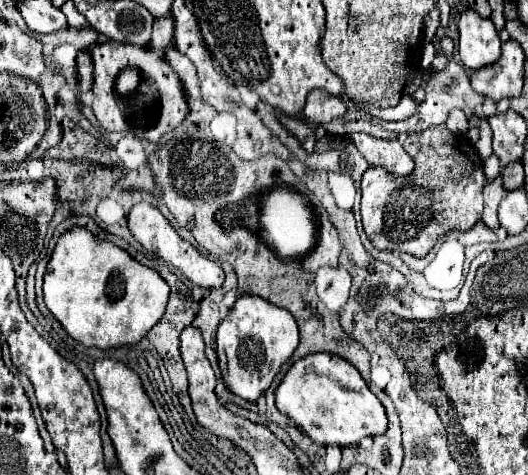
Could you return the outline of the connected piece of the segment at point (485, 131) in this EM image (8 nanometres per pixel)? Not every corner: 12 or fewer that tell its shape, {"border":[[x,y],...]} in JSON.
{"border":[[478,119],[480,139],[476,151],[482,159],[492,155],[490,125],[486,119]]}

